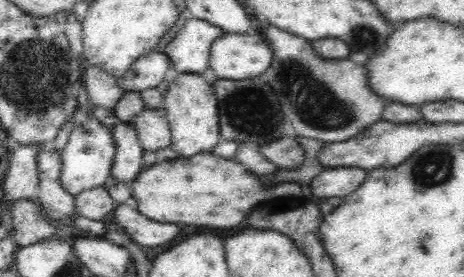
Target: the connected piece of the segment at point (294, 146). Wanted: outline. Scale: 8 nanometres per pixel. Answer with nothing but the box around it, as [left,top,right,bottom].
[258,137,304,170]

